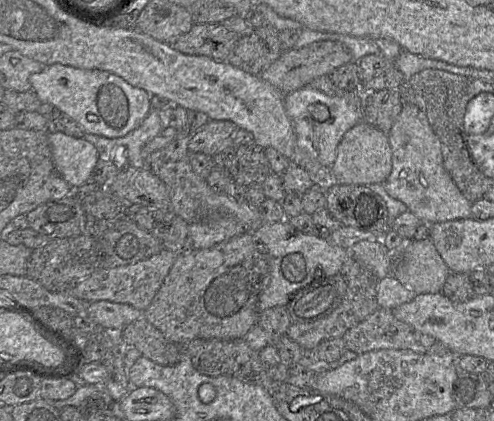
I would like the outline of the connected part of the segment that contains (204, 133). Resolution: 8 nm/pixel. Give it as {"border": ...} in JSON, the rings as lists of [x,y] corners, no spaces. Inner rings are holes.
{"border":[[[209,120],[208,123],[205,124],[205,126],[203,126],[201,129],[191,133],[188,143],[189,153],[202,153],[205,155],[213,156],[217,153],[226,152],[230,149],[230,147],[238,146],[232,145],[232,137],[237,129],[238,128],[236,125],[231,121]]]}

